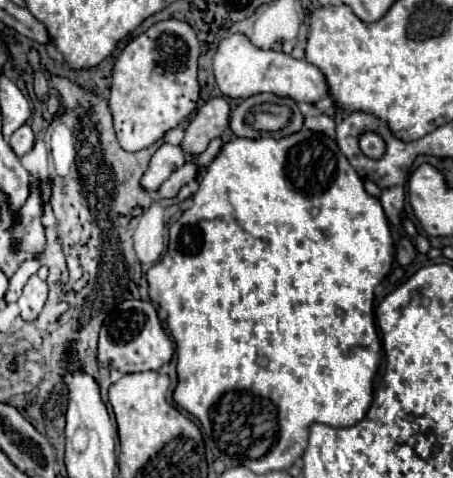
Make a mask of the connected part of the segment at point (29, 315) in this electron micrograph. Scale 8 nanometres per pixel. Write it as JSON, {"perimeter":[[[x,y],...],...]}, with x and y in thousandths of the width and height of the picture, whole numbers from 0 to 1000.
{"perimeter":[[[68,575],[38,630],[46,642],[46,663],[55,672],[77,672],[86,663],[99,630],[104,630],[104,592],[91,588],[82,575]]]}

